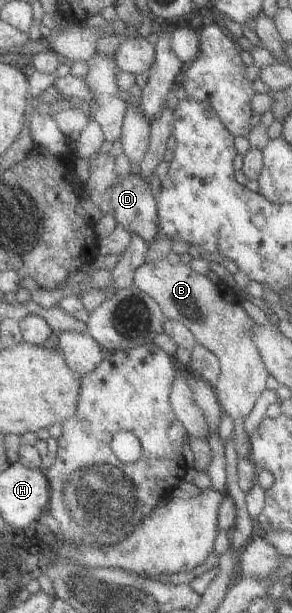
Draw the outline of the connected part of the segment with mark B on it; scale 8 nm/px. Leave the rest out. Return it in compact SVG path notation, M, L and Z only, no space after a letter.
M166 258L153 262L143 262L133 272L133 284L140 292L149 296L170 320L182 323L194 337L195 344L215 354L219 362L219 373L212 384L221 412L233 420L233 431L230 438L234 441L234 450L238 457L250 457L248 435L244 432L242 423L246 415L252 410L256 398L262 390L266 389L264 382L268 378L268 371L264 368L260 355L251 339L251 328L254 321L242 308L243 296L238 296L234 289L221 283L212 283L205 275L197 273L190 264L170 264Z

